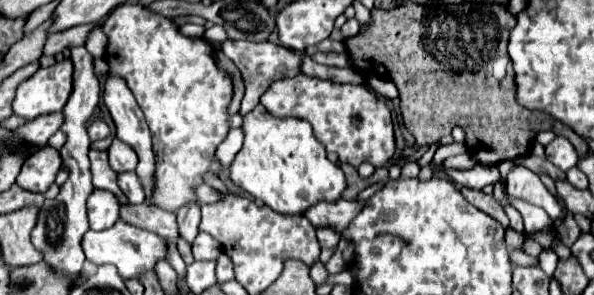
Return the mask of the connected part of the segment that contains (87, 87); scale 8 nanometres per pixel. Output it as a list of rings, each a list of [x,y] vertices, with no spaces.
[[[79,46],[71,50],[71,62],[73,62],[73,92],[61,110],[63,114],[61,132],[67,134],[67,142],[61,148],[61,158],[63,158],[63,168],[69,172],[69,178],[61,186],[57,198],[45,200],[43,208],[39,210],[37,224],[31,230],[31,242],[43,254],[43,262],[49,264],[49,268],[61,278],[77,276],[83,270],[83,262],[85,262],[81,250],[81,236],[89,230],[87,198],[93,192],[89,158],[87,158],[91,144],[87,134],[87,122],[99,104],[99,80],[93,74],[93,56],[85,50],[85,46]]]

